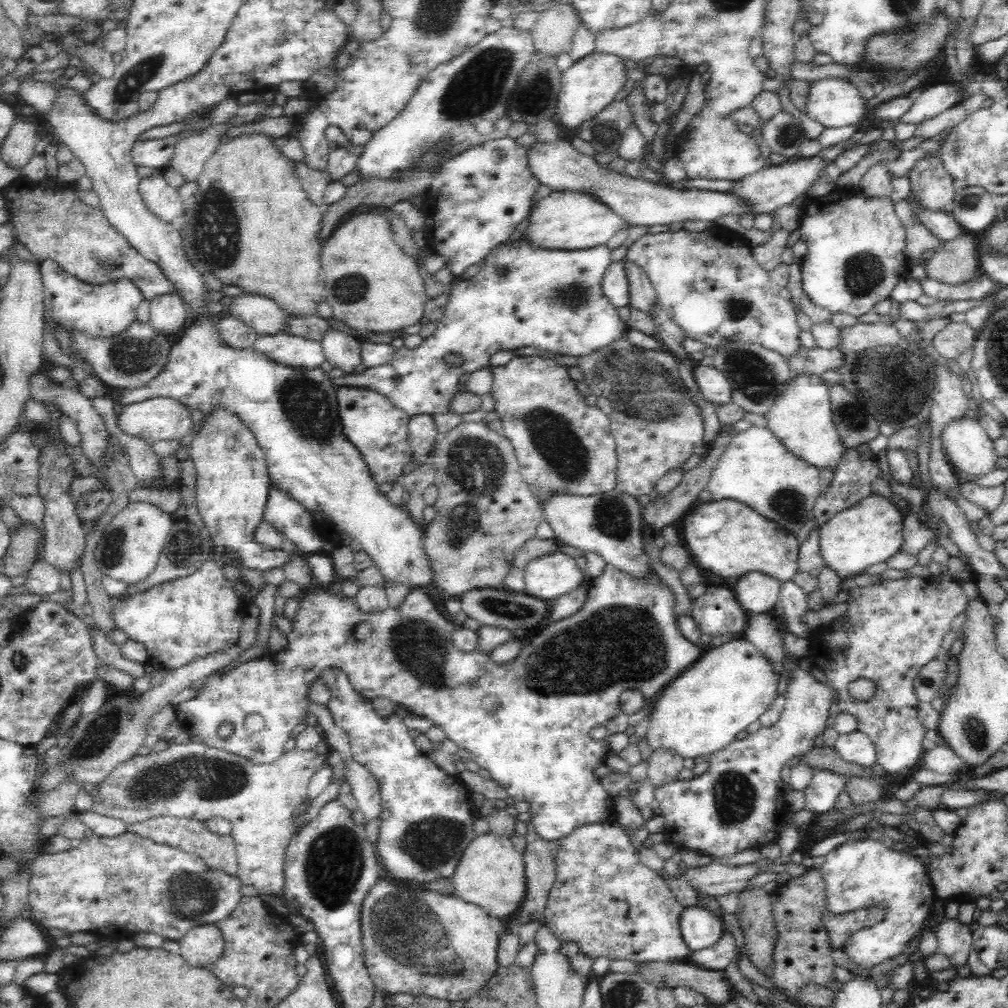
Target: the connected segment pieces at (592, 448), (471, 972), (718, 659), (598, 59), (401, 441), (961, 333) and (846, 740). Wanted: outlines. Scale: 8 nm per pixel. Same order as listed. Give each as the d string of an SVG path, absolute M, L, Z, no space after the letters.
M518 355L508 364L492 369L491 393L502 421L501 433L514 447L521 475L537 500L546 500L552 492L594 496L616 489L617 448L610 432L608 415L586 404L584 396L576 390L577 382L572 380L568 371L569 367L556 359Z
M382 876L368 891L361 906L364 964L377 990L390 995L430 996L448 1001L466 1001L476 995L496 974L499 935L490 926L490 915L477 904L448 894L422 890L420 884L396 884Z
M742 637L739 638L726 638L724 643L718 647L712 647L705 650L700 656L700 659L688 669L684 669L675 679L672 679L662 690L662 692L656 696L653 709L649 715L650 724L645 734L646 740L650 748L658 750L658 748L669 748L672 752L683 756L684 758L696 758L698 755L708 756L710 753L722 750L726 748L728 744L736 740L736 735L742 730L746 730L750 724L759 720L760 715L768 710L768 707L773 703L773 700L778 696L778 682L779 676L774 670L774 667L770 665L770 661L766 659L764 653L760 652L760 649L753 646L749 640Z
M592 52L584 59L572 64L568 70L561 72L561 88L555 119L562 122L564 128L572 130L582 122L595 118L604 108L618 100L618 95L627 84L629 77L625 62L620 56Z
M347 384L337 389L337 403L344 434L362 453L372 478L378 484L398 481L402 468L413 457L413 450L408 442L410 415L392 404L392 401L380 392Z
M950 322L943 330L934 335L931 346L946 360L957 362L960 356L972 347L975 337L974 331L972 331L972 327L968 327L968 323Z
M863 732L841 734L833 748L846 762L866 768L877 767L877 752L874 743Z

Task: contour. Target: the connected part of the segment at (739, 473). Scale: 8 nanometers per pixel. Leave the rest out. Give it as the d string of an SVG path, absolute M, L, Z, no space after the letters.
M752 425L733 436L714 467L705 489L710 491L713 500L732 499L744 503L767 520L776 522L784 531L796 536L804 524L813 518L816 499L823 493L818 480L820 480L819 470L793 455L767 426Z

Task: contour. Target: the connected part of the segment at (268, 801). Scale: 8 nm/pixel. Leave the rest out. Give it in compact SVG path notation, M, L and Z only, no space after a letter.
M169 741L167 750L148 756L131 756L117 764L110 774L100 781L100 796L93 802L93 811L102 816L120 819L128 825L162 815L205 821L224 817L232 823L232 838L237 848L238 870L236 876L246 886L256 889L258 896L268 895L281 899L285 887L284 861L290 839L297 833L294 810L299 809L308 794L312 775L327 762L329 753L317 754L314 750L293 749L280 755L274 762L256 764L243 756L201 744L174 744Z

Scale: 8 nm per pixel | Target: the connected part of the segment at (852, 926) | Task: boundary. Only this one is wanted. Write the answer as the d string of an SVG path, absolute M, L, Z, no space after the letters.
M870 907L834 914L826 911L823 914L823 923L827 928L831 947L835 950L844 948L850 935L854 935L872 925L878 924L884 916L882 907Z

